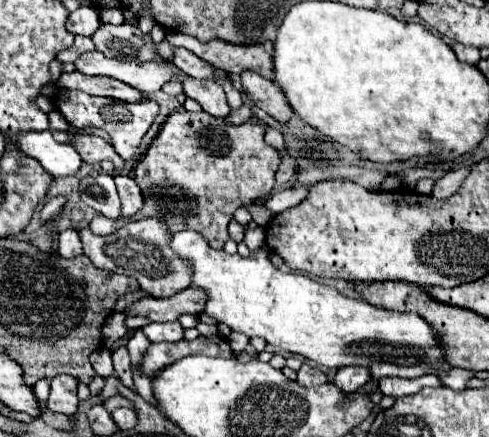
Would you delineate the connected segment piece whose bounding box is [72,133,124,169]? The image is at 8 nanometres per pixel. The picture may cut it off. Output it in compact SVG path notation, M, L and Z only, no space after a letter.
M74 133L72 145L74 145L74 149L78 151L78 155L82 157L84 163L94 165L94 163L100 163L104 159L110 159L110 161L114 161L114 167L116 169L122 169L124 167L124 161L120 159L120 155L102 137L88 135L88 133Z

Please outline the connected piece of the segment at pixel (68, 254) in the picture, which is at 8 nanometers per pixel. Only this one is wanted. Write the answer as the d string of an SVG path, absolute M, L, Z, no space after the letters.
M78 229L60 231L60 235L58 235L58 253L64 259L72 259L72 257L82 255L82 241L80 241L80 235L78 235Z

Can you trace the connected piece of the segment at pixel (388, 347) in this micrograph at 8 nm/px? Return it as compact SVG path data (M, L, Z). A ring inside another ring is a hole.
M190 231L176 233L170 245L178 257L192 261L192 285L208 293L204 313L218 319L218 323L226 323L232 331L262 337L276 349L302 355L330 369L344 365L368 367L372 361L438 369L446 361L436 329L418 313L378 309L362 299L346 297L334 287L322 285L306 275L280 271L262 249L254 257L228 255L226 251L210 249L198 233Z

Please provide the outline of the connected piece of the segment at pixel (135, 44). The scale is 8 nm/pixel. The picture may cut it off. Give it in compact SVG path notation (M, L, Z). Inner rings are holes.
M100 25L92 35L100 53L118 61L164 61L156 55L156 45L150 35L144 35L134 25Z

